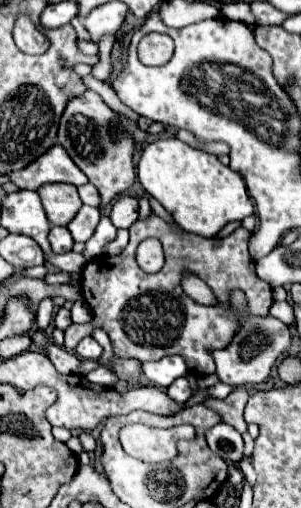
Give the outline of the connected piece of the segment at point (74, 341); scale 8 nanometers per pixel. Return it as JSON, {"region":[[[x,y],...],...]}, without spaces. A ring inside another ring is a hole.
{"region":[[[157,214],[137,220],[129,232],[129,244],[121,254],[103,254],[101,258],[85,264],[81,272],[81,292],[83,300],[93,310],[93,324],[71,324],[65,330],[65,348],[75,350],[75,346],[89,336],[95,326],[99,326],[109,334],[113,352],[119,358],[149,362],[179,354],[185,358],[193,374],[213,374],[215,362],[209,350],[227,348],[245,318],[267,316],[273,304],[273,290],[255,274],[255,262],[247,252],[251,234],[245,228],[237,228],[227,238],[203,238],[181,230],[177,224],[165,222]],[[151,236],[157,238],[165,250],[165,266],[157,274],[145,274],[135,264],[135,250],[139,242]],[[183,272],[199,276],[215,292],[219,302],[215,306],[201,306],[187,294],[183,302]],[[233,290],[245,292],[247,304],[243,310],[233,310],[229,306]]]}

